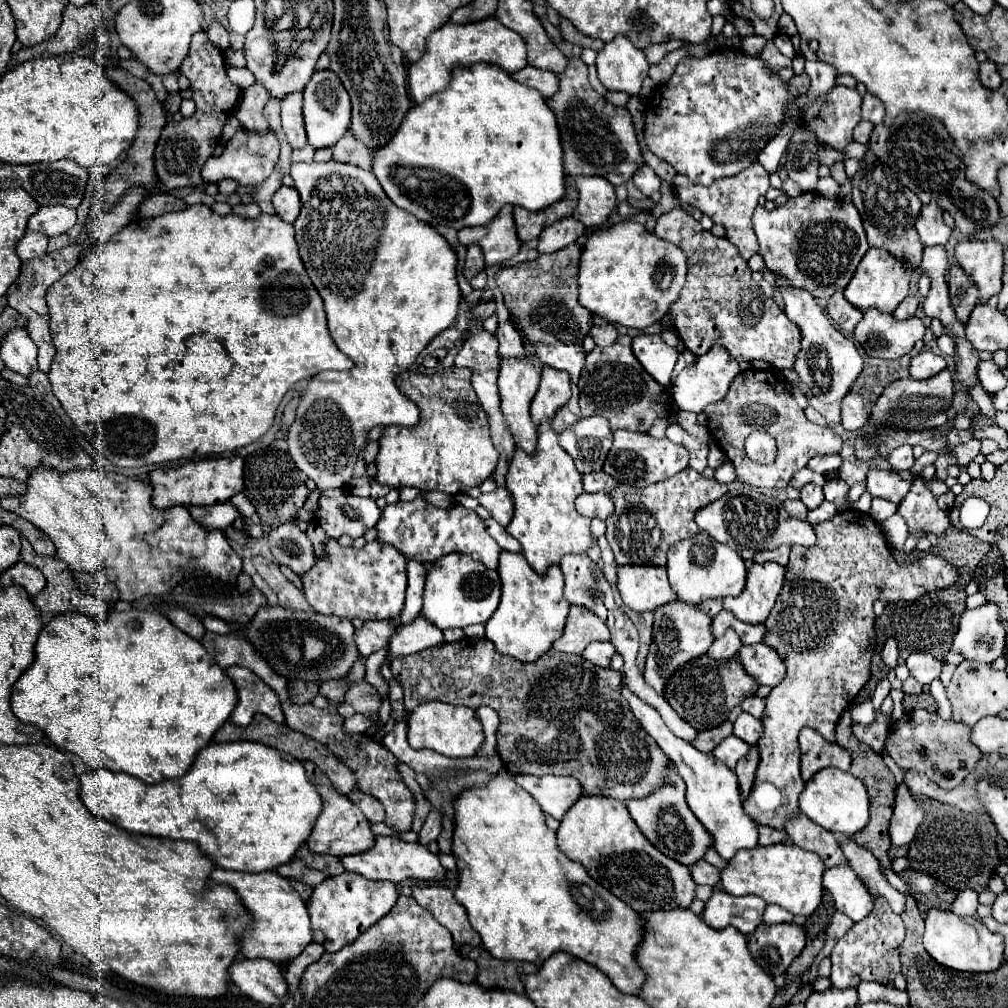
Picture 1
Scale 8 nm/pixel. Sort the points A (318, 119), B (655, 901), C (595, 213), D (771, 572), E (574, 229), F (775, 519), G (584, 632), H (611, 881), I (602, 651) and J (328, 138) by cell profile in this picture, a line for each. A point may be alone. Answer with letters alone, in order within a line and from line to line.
A J
B H
C
D
E
F
G
I

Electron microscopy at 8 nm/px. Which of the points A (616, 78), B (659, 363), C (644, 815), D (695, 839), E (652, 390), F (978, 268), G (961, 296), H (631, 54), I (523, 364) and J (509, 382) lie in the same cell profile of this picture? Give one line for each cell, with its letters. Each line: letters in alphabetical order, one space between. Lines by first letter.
A H
B
C D
E
F
G
I J

